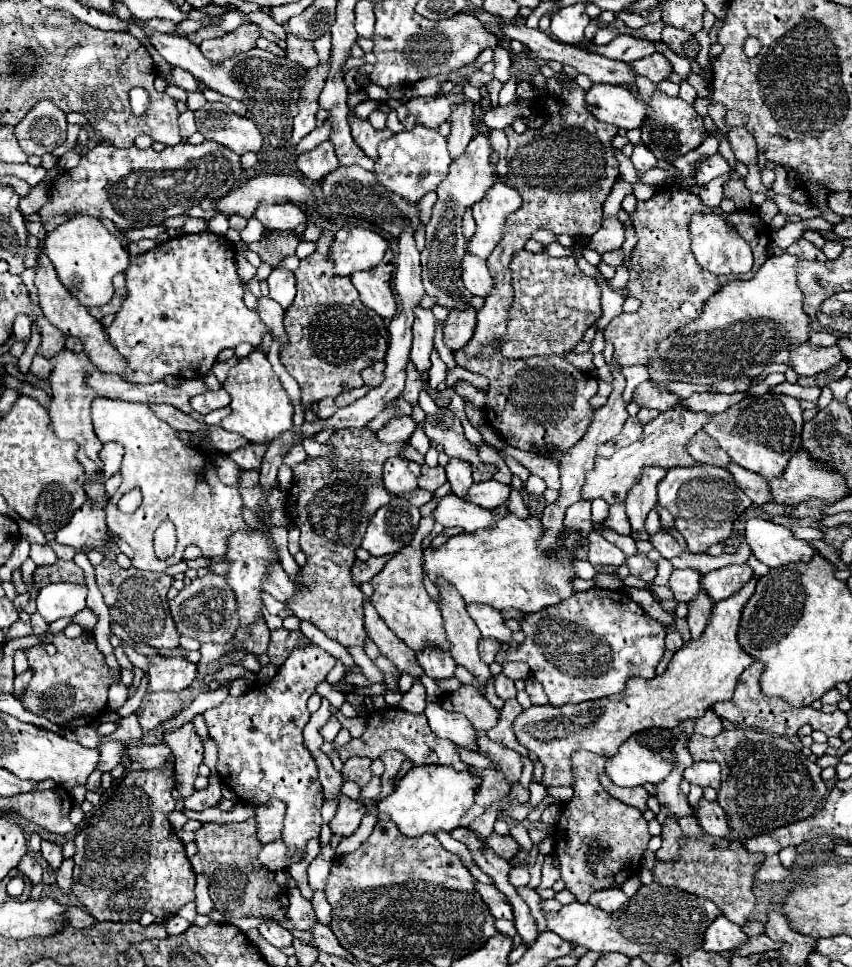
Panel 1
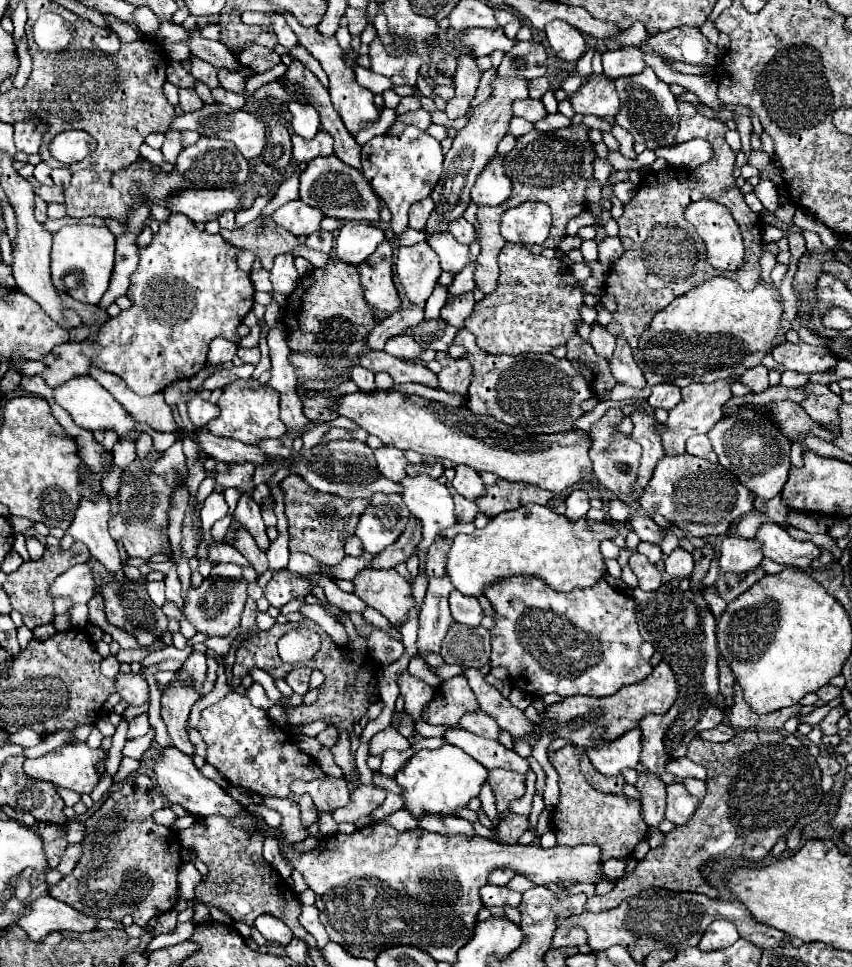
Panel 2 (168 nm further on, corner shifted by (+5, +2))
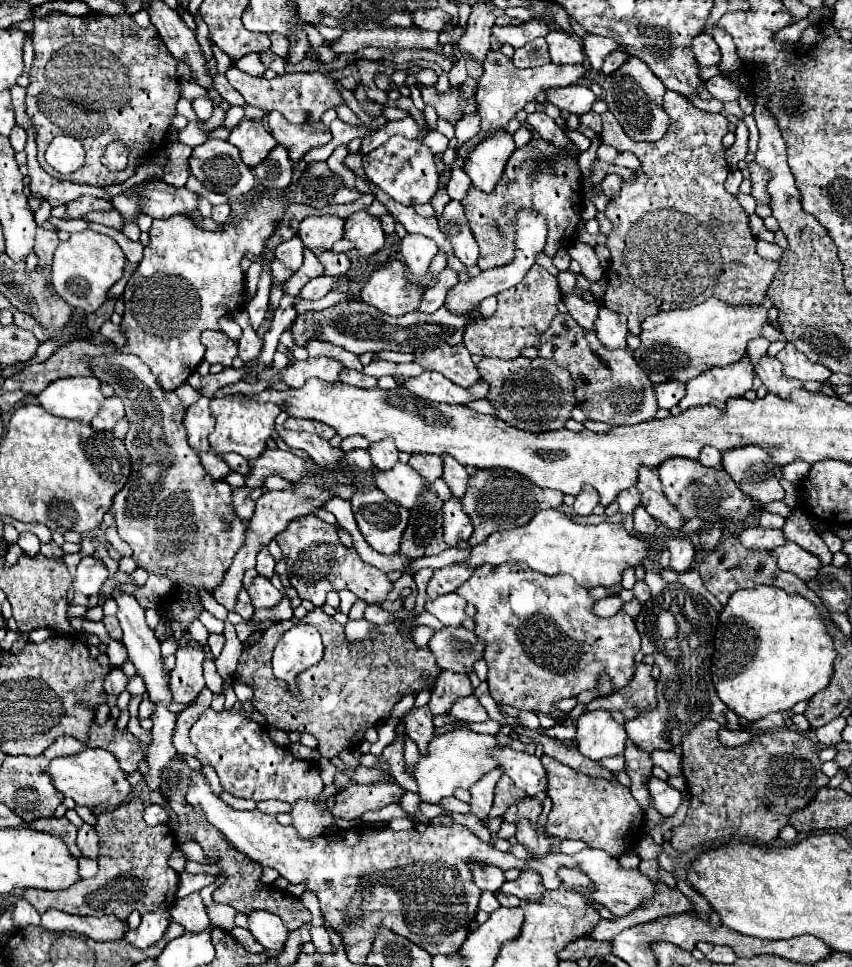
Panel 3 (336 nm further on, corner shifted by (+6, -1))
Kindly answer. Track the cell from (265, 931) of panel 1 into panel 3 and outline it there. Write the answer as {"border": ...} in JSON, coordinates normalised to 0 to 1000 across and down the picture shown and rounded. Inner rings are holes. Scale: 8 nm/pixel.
{"border":[[[296,942],[291,946],[291,963],[315,983],[331,983],[338,969],[338,961],[331,957],[331,950],[315,942]]]}

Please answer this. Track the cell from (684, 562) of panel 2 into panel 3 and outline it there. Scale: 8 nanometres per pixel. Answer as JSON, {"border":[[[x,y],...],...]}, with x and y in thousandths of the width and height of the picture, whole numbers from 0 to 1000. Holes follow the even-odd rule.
{"border":[[[789,555],[784,559],[784,570],[786,570],[786,588],[789,590],[803,593],[810,588],[817,568],[808,555]]]}

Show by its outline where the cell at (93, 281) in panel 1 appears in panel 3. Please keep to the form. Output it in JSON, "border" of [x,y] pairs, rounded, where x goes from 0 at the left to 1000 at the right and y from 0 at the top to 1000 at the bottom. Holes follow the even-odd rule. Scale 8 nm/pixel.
{"border":[[[101,237],[96,241],[82,243],[80,249],[70,249],[70,253],[66,255],[59,293],[80,315],[96,320],[101,326],[106,326],[124,311],[127,299],[143,286],[146,272],[148,266],[131,245]]]}

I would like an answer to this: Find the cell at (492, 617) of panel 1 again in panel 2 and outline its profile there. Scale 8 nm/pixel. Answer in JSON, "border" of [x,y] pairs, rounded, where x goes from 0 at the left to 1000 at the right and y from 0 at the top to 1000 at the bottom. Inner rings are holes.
{"border":[[[532,610],[527,616],[527,627],[536,643],[548,647],[565,647],[565,641],[569,635],[560,618],[548,618],[546,614],[539,614],[539,610]]]}

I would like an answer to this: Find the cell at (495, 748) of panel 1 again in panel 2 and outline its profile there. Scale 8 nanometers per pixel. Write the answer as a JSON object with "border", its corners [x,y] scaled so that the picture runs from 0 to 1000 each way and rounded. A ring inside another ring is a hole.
{"border":[[[562,736],[562,738],[548,738],[550,743],[543,743],[543,747],[539,747],[546,755],[550,755],[550,757],[555,757],[555,759],[560,759],[560,761],[567,761],[567,763],[576,763],[576,765],[586,765],[586,749],[576,743],[576,740],[572,740],[572,738],[567,738],[567,736]]]}

